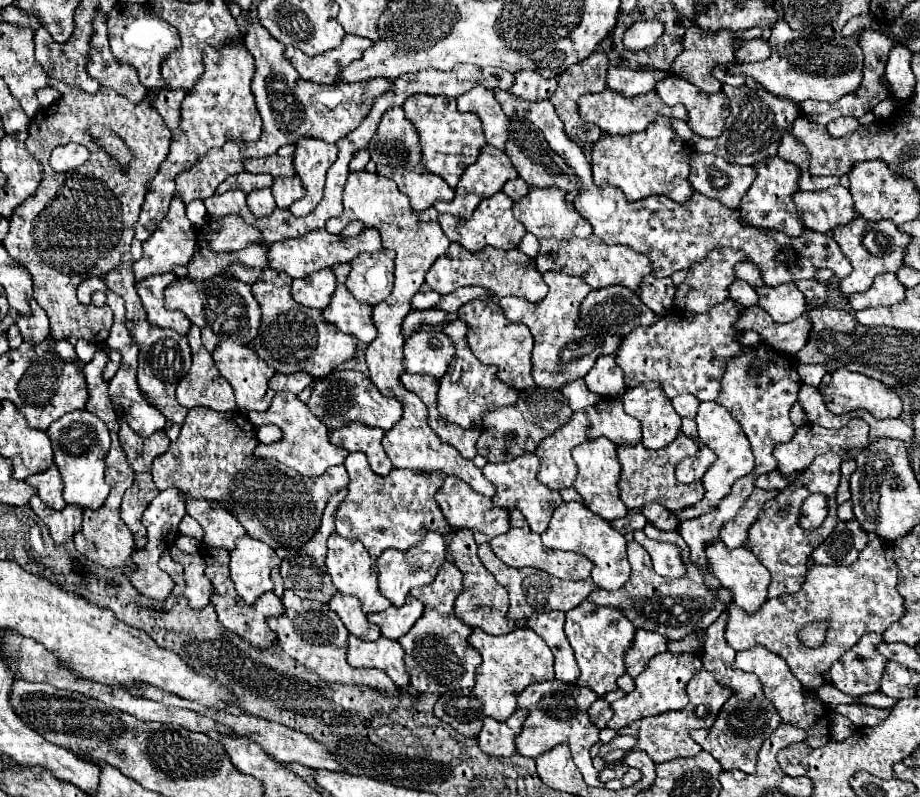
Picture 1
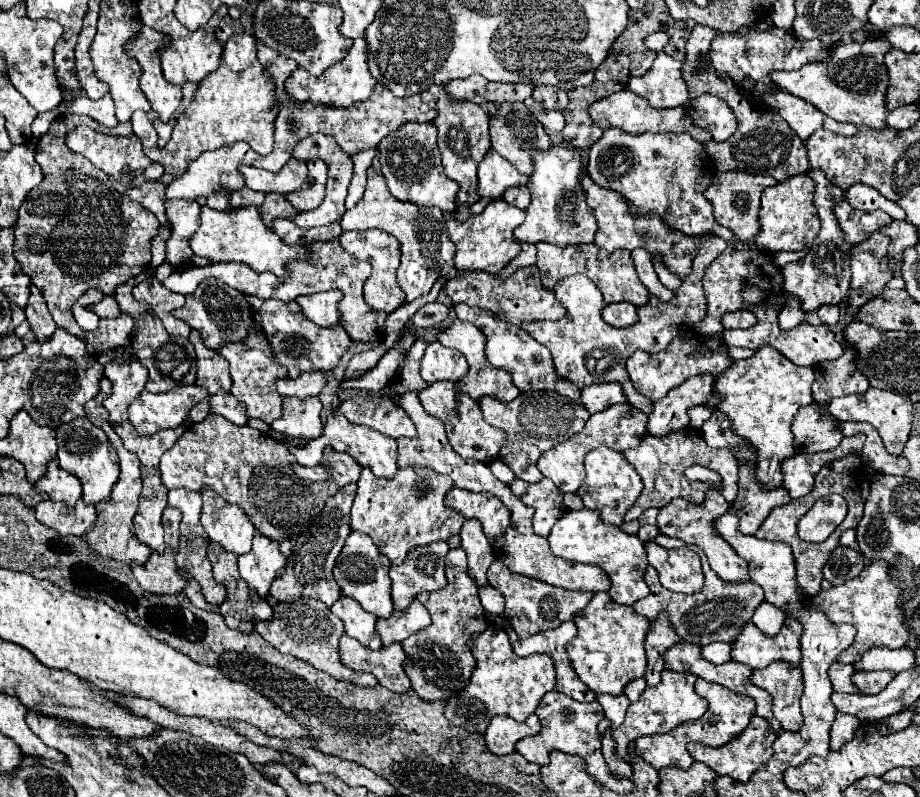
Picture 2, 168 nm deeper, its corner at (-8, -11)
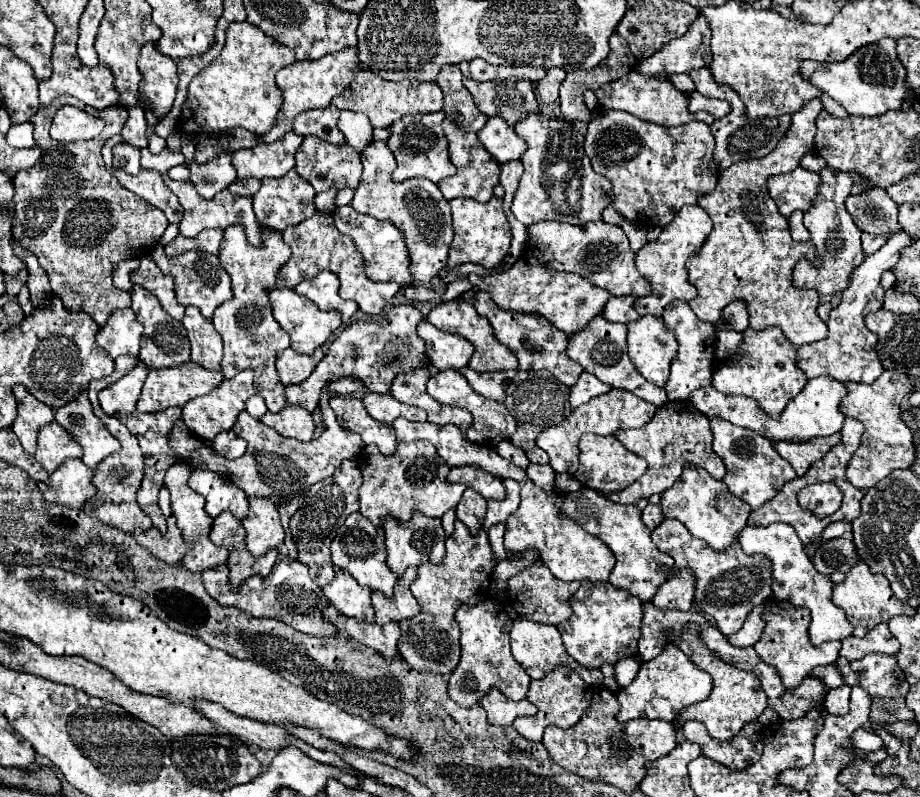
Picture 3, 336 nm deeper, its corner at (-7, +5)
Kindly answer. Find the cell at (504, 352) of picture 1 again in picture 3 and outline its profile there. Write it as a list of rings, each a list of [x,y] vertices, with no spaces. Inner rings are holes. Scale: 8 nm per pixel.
[[[468,290],[466,294],[462,294],[462,298],[468,300],[482,316],[486,316],[490,320],[496,338],[516,354],[516,358],[520,362],[520,370],[542,370],[544,368],[544,370],[550,370],[562,384],[566,384],[566,386],[576,384],[578,376],[582,374],[582,368],[580,368],[580,364],[570,360],[566,354],[566,348],[568,348],[566,332],[552,326],[540,314],[520,314],[520,312],[502,310],[502,308],[498,308],[498,304],[494,304],[490,300],[490,296],[486,292],[480,292],[480,290]]]

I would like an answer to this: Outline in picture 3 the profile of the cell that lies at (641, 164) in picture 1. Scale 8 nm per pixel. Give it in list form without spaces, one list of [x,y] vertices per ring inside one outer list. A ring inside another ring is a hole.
[[[598,106],[586,130],[584,150],[594,172],[612,182],[612,206],[630,222],[664,228],[682,206],[696,204],[698,196],[712,192],[718,180],[718,166],[712,160],[714,138],[704,122],[666,128],[622,110]]]

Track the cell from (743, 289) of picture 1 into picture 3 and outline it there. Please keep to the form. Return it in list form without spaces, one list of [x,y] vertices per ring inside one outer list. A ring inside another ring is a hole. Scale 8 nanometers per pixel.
[[[730,302],[724,310],[720,320],[716,322],[718,330],[736,330],[744,332],[748,328],[748,312],[744,302]]]

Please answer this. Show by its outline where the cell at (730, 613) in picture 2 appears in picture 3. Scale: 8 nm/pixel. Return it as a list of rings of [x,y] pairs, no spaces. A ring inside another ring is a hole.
[[[676,520],[676,548],[678,548],[678,560],[688,560],[688,568],[696,574],[696,604],[710,616],[716,618],[718,630],[724,636],[736,634],[748,614],[754,606],[762,604],[768,596],[772,596],[772,566],[764,556],[748,556],[742,552],[740,542],[732,544],[732,548],[726,548],[724,552],[716,552],[714,548],[708,548],[703,540],[694,538],[678,520]]]

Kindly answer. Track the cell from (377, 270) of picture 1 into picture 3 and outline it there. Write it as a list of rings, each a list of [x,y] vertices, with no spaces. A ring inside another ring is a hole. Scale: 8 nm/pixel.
[[[352,206],[336,208],[334,222],[340,232],[344,232],[352,238],[358,252],[364,256],[364,260],[366,260],[364,270],[370,280],[378,280],[378,282],[394,280],[400,286],[410,286],[414,282],[410,268],[408,268],[408,250],[404,244],[404,234],[392,222],[382,222],[382,220],[376,220],[366,214],[358,214],[358,212],[354,212]]]

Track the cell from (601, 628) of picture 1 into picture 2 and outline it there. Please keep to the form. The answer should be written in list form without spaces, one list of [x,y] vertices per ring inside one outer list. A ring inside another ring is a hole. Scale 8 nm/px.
[[[597,592],[585,610],[575,616],[575,624],[577,636],[567,644],[569,660],[595,696],[619,696],[631,680],[645,676],[645,636],[649,630],[645,616],[635,614],[631,606],[613,602],[605,592]]]

